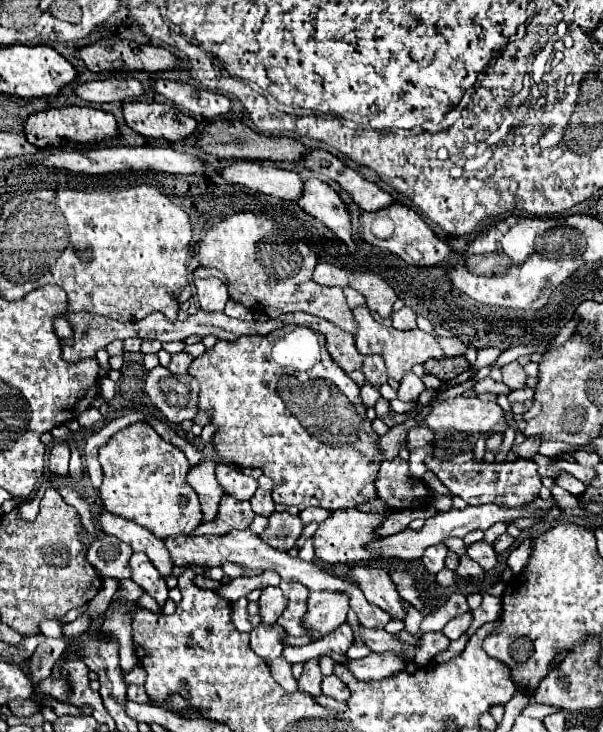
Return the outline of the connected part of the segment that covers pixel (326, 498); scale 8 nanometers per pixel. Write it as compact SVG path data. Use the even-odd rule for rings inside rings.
M287 325L263 337L241 335L235 341L221 341L201 357L193 359L189 373L201 383L199 409L213 413L211 423L217 427L213 447L227 463L261 469L271 477L275 503L283 503L287 507L295 505L299 509L323 507L337 511L355 509L357 505L377 497L375 475L383 461L381 449L377 447L377 433L365 415L359 385L333 363L321 333L307 327ZM345 421L365 421L361 423L361 431L355 441Z

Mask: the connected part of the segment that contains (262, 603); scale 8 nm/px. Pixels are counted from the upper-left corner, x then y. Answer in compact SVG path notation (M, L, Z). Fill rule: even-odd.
M267 587L261 593L259 599L259 615L261 615L261 623L263 625L275 625L279 615L283 613L283 607L287 605L287 599L283 597L281 589L277 587Z

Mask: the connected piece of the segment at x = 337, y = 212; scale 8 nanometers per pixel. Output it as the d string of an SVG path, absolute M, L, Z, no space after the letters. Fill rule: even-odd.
M317 177L303 179L303 195L297 199L297 205L307 215L319 219L327 229L331 229L349 251L357 251L357 243L351 239L349 211L345 209L341 197L327 183Z

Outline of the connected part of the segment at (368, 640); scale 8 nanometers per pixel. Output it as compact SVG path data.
M359 625L359 631L361 631L361 637L365 641L365 645L375 651L375 653L383 653L383 651L399 651L405 655L407 661L413 661L413 655L415 655L415 647L403 643L403 641L397 641L393 639L393 635L389 635L387 631L383 629L363 629Z

